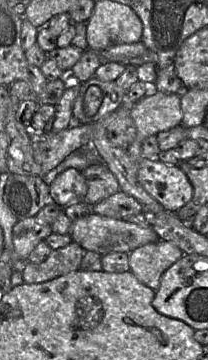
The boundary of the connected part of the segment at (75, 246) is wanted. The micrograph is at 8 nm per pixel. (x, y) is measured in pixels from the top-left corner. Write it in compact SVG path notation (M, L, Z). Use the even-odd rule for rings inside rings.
M72 241L65 247L52 250L42 263L26 261L22 272L23 280L28 284L43 283L77 271L81 268L85 252L81 245Z

